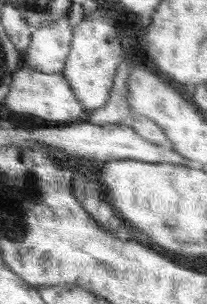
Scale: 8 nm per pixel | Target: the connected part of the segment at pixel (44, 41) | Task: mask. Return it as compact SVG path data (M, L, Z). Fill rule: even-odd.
M68 16L33 30L29 47L22 52L25 66L45 74L61 73L70 52L72 30Z

